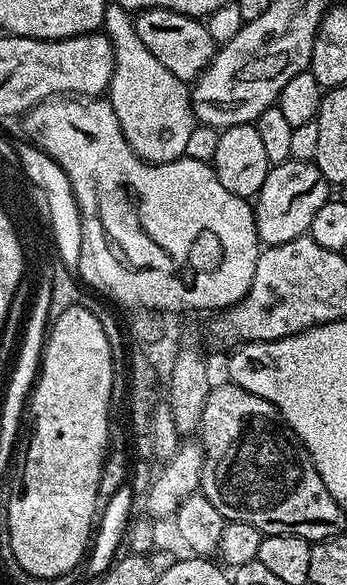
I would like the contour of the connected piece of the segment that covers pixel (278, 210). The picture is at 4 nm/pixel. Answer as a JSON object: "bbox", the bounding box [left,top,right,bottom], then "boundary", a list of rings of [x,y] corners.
{"bbox":[254,159,330,246],"boundary":[[[291,159],[271,166],[266,175],[266,183],[262,183],[260,192],[254,198],[254,212],[256,215],[256,234],[260,236],[265,246],[290,243],[290,239],[305,236],[314,223],[314,215],[330,199],[328,180],[318,171],[315,161],[293,161]]]}

